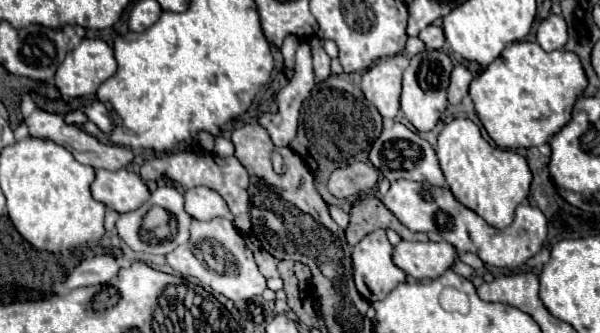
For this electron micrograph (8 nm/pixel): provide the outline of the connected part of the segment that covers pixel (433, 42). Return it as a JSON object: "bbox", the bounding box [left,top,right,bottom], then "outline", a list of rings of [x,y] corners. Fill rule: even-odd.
{"bbox":[419,26,445,50],"outline":[[[427,26],[419,32],[419,38],[423,40],[423,44],[431,50],[441,50],[443,44],[445,44],[445,36],[443,36],[443,30],[437,28],[437,26]]]}

